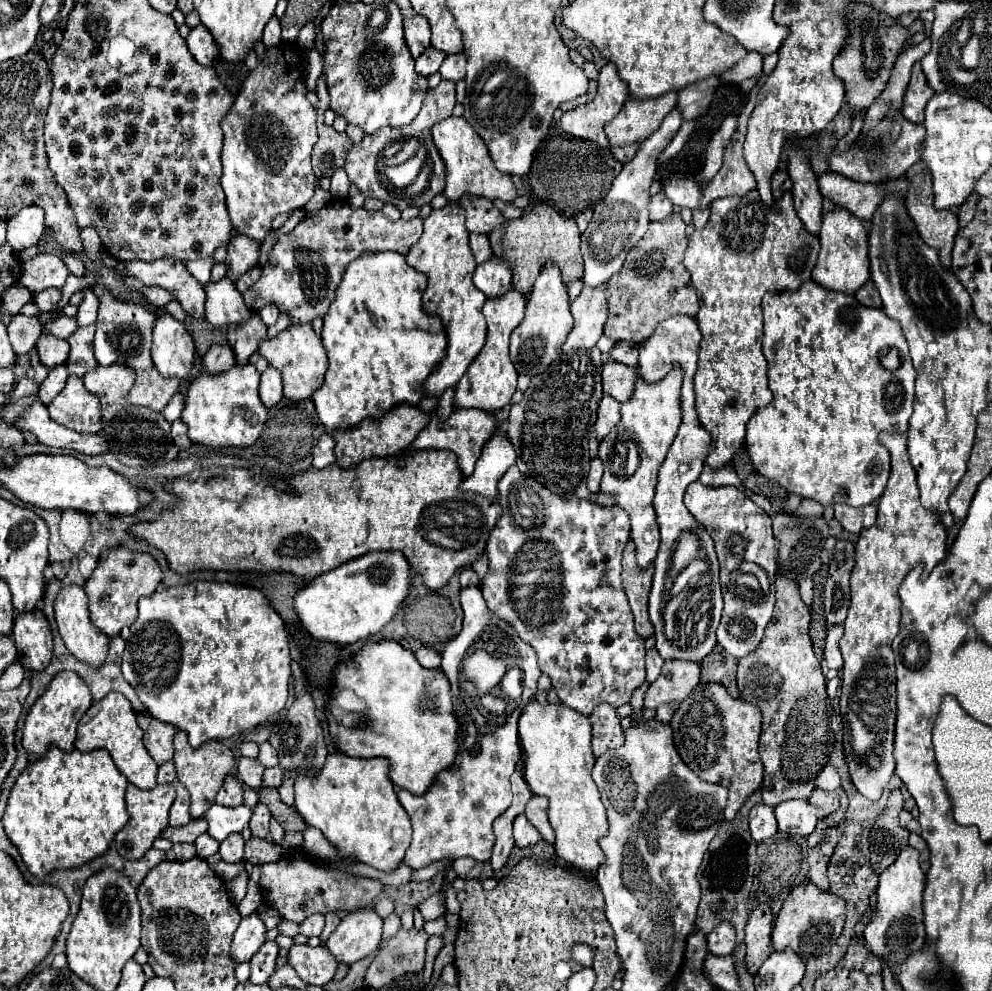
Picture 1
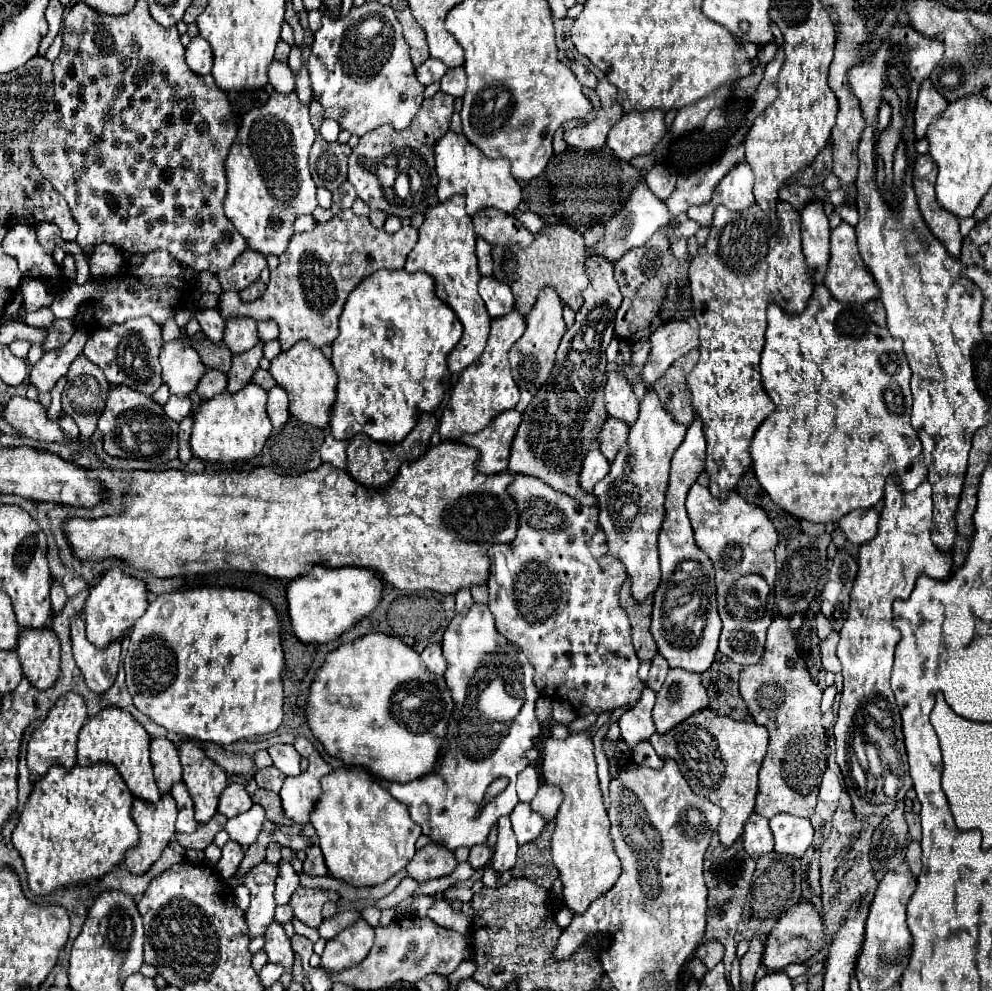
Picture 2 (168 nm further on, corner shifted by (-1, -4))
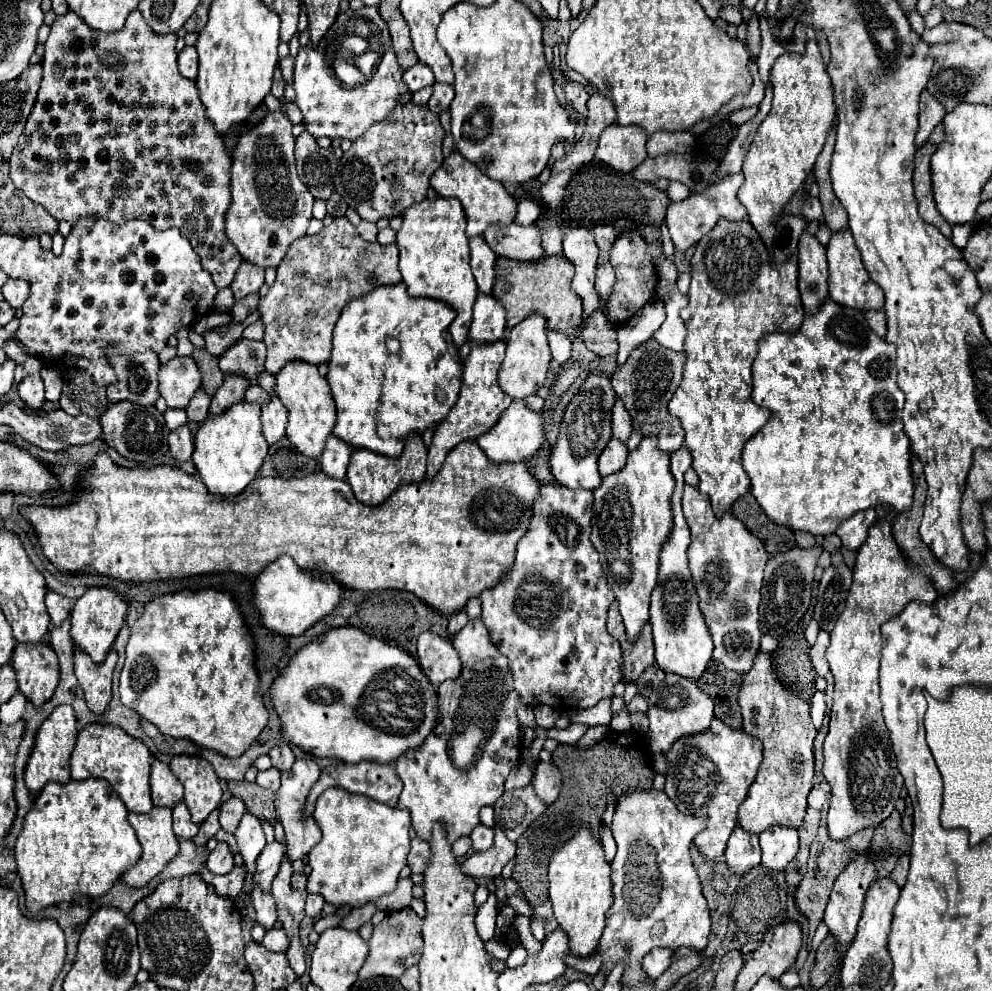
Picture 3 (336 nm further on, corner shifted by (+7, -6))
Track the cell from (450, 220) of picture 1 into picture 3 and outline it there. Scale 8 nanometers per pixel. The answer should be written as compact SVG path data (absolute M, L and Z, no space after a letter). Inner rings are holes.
M425 198L403 214L403 226L397 230L399 270L409 296L431 296L443 300L457 310L457 318L449 332L457 346L467 342L467 328L473 318L473 304L477 298L475 278L469 268L469 238L465 236L465 212L455 198Z

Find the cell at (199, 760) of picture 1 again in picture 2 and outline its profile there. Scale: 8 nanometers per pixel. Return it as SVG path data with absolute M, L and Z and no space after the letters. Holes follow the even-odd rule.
M187 740L179 746L183 782L195 802L195 820L207 822L217 812L219 794L227 788L225 770L207 758L201 746Z

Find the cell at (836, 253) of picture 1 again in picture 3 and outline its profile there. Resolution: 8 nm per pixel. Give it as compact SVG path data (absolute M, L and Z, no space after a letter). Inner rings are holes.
M843 230L843 232L837 232L831 236L831 242L827 246L827 260L829 260L829 296L831 296L831 300L835 300L847 308L857 308L863 312L883 310L885 294L883 294L881 286L869 278L869 274L861 262L861 254L859 254L849 230Z

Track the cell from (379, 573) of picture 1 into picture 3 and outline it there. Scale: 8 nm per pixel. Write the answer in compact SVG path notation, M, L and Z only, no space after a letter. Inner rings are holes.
M279 556L267 564L255 578L251 600L259 610L261 624L283 636L299 636L317 620L327 616L343 598L343 586L323 572L301 570L291 556Z

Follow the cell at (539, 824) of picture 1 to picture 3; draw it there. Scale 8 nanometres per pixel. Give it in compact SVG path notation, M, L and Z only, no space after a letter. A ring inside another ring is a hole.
M539 762L533 778L533 786L535 786L535 792L541 796L541 800L545 800L547 804L555 802L555 798L561 792L561 784L563 784L561 770L555 764Z

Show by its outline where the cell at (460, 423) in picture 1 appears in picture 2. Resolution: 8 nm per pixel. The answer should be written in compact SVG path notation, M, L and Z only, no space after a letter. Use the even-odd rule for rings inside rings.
M509 410L493 418L477 434L461 434L457 442L479 450L479 462L475 464L475 468L481 474L501 474L507 470L509 446L519 422L521 414L517 410Z

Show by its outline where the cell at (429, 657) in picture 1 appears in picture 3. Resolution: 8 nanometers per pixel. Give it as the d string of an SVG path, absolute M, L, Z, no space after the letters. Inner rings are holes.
M433 632L419 634L417 658L423 672L435 686L445 680L455 680L461 674L461 660L453 642L439 634Z

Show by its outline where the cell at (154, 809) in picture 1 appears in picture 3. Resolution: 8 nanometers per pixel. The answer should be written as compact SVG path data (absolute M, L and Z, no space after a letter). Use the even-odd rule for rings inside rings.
M153 808L147 814L129 814L129 824L135 828L137 838L143 846L143 854L139 858L139 862L135 866L131 866L125 874L123 874L123 882L131 888L141 888L147 886L157 874L163 872L163 868L177 856L179 852L179 840L171 828L171 810L169 808Z

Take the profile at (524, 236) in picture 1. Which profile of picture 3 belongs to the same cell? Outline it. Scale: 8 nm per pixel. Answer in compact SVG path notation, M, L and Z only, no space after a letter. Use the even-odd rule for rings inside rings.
M547 256L539 264L523 264L511 258L497 258L495 272L497 282L493 288L493 296L505 306L507 330L517 326L533 312L537 312L549 322L549 330L563 332L571 340L577 338L577 330L581 328L583 320L583 306L579 296L571 288L573 264L565 256Z

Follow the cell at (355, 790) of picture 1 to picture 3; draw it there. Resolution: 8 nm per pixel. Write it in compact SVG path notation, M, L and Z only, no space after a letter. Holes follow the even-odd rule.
M329 788L319 796L313 818L319 824L323 838L309 852L311 874L307 876L307 892L317 892L325 898L325 902L335 906L343 906L343 904L363 906L395 890L399 872L407 864L407 854L409 854L411 814L407 810L391 808L363 794L351 794L341 788Z

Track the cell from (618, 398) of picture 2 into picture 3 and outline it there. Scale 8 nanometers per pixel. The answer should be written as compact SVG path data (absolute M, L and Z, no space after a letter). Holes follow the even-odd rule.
M617 400L615 408L613 408L613 436L621 442L627 442L631 436L631 418L627 416L627 410L623 408L623 404Z

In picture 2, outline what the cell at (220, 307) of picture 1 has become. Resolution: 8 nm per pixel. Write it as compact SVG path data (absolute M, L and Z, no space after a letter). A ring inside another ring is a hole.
M229 316L225 318L223 342L231 348L233 354L251 350L257 342L257 322L249 316Z

